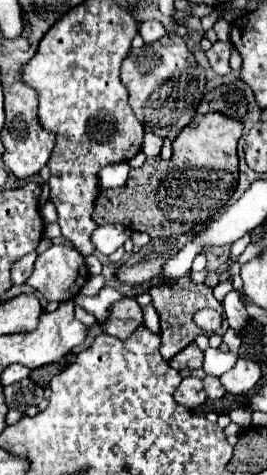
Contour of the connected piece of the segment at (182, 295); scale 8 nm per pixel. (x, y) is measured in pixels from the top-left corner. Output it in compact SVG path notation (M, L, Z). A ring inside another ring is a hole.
M185 274L185 278L179 278L177 282L171 282L169 286L153 286L153 290L149 290L149 294L153 298L153 306L161 320L161 356L165 360L171 360L179 350L183 350L187 344L191 344L195 340L195 336L199 336L203 332L193 322L193 316L199 308L215 308L217 312L223 314L221 304L213 298L213 288L209 288L205 284L195 284L191 280L191 274Z

